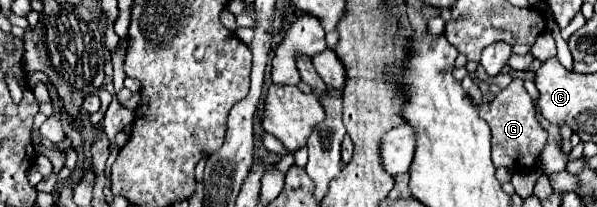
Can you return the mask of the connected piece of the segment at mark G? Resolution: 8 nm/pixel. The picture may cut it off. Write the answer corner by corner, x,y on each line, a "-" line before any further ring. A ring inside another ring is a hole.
515,79
505,89
501,89
489,105
481,103
479,113
489,123
491,133
493,133
493,163
495,163
495,167
505,167
505,163
511,163
513,169
535,167
535,163
541,155
541,149
547,141
547,131
539,123
535,105
529,99
529,93
525,91
521,79

